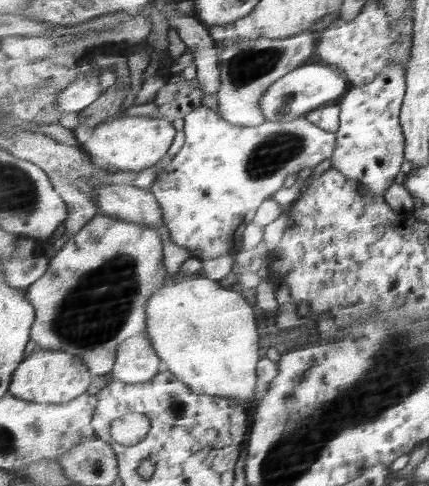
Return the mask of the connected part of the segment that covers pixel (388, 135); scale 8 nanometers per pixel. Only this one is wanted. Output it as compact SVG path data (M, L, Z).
M391 65L370 85L352 86L340 101L342 122L337 132L340 141L332 157L333 167L368 186L370 193L379 198L387 195L387 189L393 187L397 175L405 165L407 139L402 123L402 110L407 93L405 67Z

